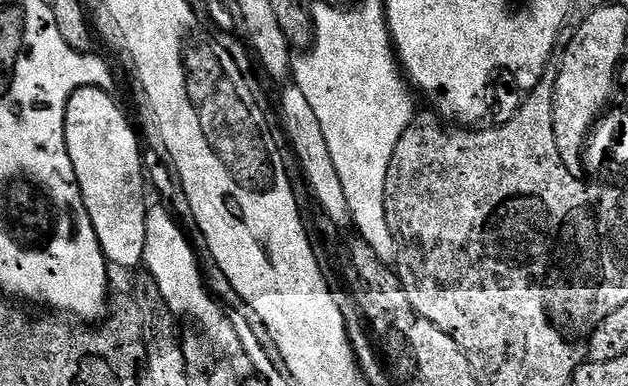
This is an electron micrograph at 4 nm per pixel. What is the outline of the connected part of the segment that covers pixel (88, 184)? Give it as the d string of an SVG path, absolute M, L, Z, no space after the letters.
M85 86L80 88L68 100L66 109L66 147L72 160L72 168L76 172L76 180L80 184L80 192L84 196L84 208L88 208L88 216L92 220L92 228L96 230L96 240L104 252L107 263L111 267L119 266L122 270L137 271L143 265L146 253L146 178L142 175L142 154L138 151L140 138L130 127L126 114L114 103L112 95L103 87Z

